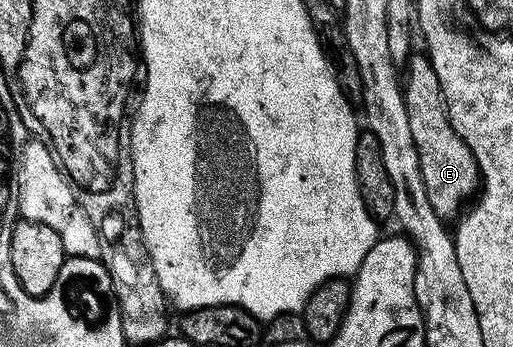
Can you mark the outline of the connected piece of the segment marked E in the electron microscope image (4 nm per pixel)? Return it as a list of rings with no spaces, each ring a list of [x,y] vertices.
[[[414,52],[404,66],[403,88],[407,123],[411,123],[411,135],[419,151],[419,171],[423,171],[423,187],[427,187],[431,207],[435,207],[435,215],[446,219],[456,218],[478,192],[481,173],[471,147],[467,147],[455,127],[451,127],[443,91],[439,87],[439,75],[435,75],[435,67],[431,67],[424,52]]]

